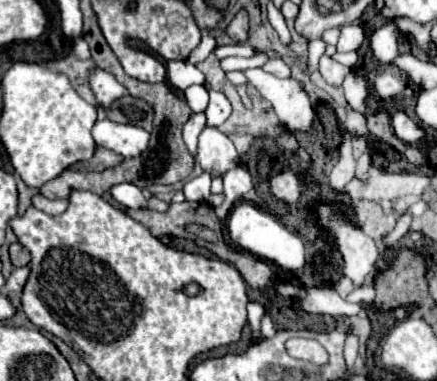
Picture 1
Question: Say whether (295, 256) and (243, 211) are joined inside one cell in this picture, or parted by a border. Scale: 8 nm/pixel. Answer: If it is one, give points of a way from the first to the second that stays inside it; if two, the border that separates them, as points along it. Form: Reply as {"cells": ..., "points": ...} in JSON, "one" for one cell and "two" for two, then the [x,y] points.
{"cells":"one","points":[[266,237]]}

